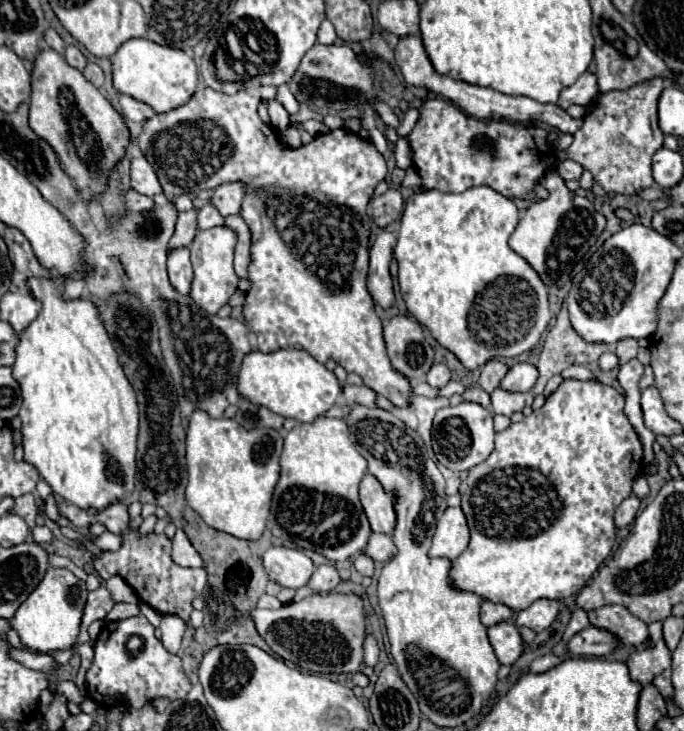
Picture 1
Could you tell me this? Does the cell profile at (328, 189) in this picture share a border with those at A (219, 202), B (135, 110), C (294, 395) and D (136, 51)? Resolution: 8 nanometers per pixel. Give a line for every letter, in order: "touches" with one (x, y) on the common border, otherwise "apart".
A: touches (242, 195)
B: touches (147, 119)
C: touches (292, 347)
D: touches (179, 105)

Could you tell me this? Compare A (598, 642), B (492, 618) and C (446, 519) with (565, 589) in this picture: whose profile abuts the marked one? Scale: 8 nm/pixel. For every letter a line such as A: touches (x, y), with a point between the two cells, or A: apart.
A: apart
B: touches (500, 603)
C: touches (468, 530)

